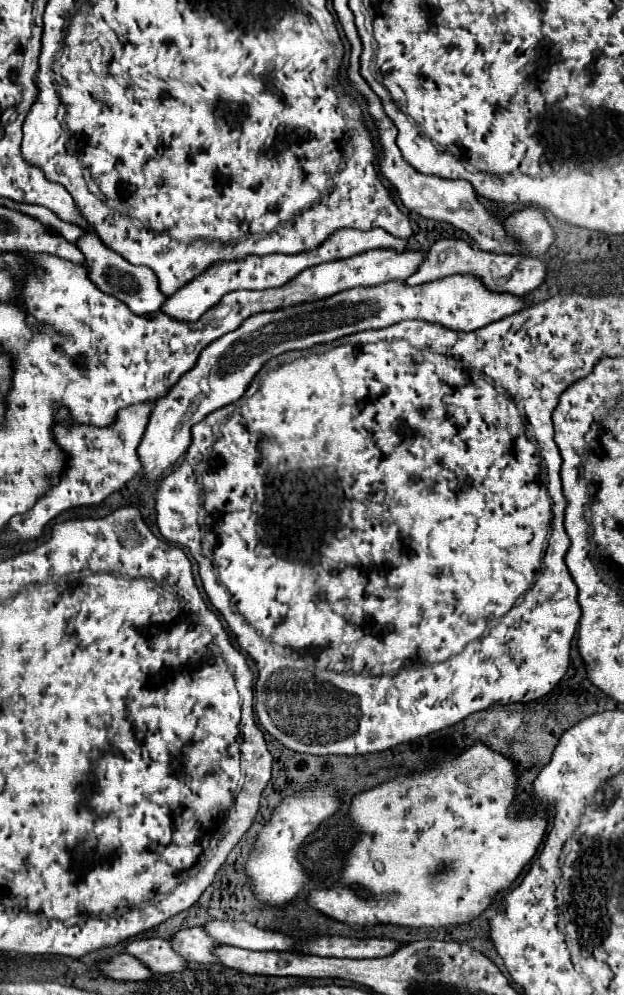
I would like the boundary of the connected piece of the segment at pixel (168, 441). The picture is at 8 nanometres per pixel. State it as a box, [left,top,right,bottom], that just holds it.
[137,276,523,482]

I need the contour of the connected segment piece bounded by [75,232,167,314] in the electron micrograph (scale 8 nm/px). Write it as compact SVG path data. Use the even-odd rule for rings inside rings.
M85 232L75 246L79 246L79 250L85 256L85 264L87 264L87 272L89 272L89 280L105 294L115 296L117 300L125 302L129 306L129 310L133 310L133 314L151 314L157 312L163 302L167 300L157 284L157 278L153 274L151 268L147 266L133 266L131 262L127 262L121 254L117 254L115 250L107 248L99 236L95 232Z

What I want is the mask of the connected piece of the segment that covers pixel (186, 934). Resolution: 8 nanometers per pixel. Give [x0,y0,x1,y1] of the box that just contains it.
[169,928,219,964]

